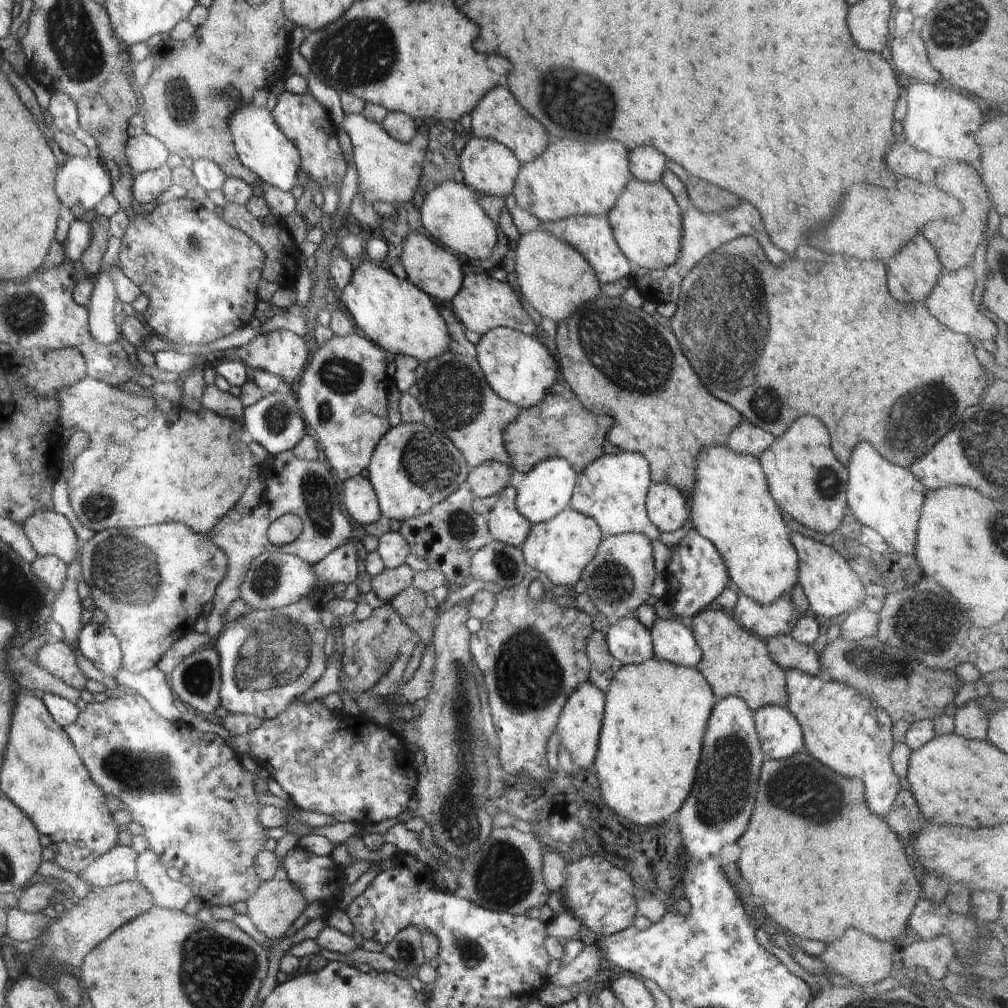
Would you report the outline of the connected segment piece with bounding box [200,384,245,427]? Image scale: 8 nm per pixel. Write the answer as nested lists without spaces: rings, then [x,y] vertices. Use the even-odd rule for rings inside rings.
[[[215,384],[205,385],[200,398],[202,408],[214,411],[217,415],[232,419],[244,427],[244,409],[239,397],[221,391]]]

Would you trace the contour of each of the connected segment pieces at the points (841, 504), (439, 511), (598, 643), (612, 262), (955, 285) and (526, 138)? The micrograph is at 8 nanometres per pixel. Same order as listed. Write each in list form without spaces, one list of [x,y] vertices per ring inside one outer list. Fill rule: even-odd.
[[[804,416],[792,422],[792,426],[780,438],[776,438],[776,442],[768,450],[762,452],[760,464],[768,478],[770,494],[786,514],[819,533],[828,534],[838,530],[848,506],[848,470],[834,458],[834,452],[830,448],[830,434],[818,418]],[[808,502],[822,514],[808,514]]]
[[[463,485],[448,496],[448,500],[432,506],[419,517],[410,517],[402,522],[399,533],[410,547],[405,563],[414,574],[427,570],[441,572],[451,588],[462,586],[470,580],[474,553],[490,541],[486,517],[472,509],[475,497],[470,488]]]
[[[594,630],[589,636],[586,650],[591,662],[589,681],[605,693],[611,678],[623,664],[611,655],[605,635],[600,631]]]
[[[576,215],[558,221],[548,221],[540,226],[550,234],[560,237],[563,241],[571,244],[589,262],[594,269],[597,279],[601,284],[616,282],[618,279],[629,280],[630,274],[636,270],[620,250],[615,241],[613,230],[606,217]]]
[[[967,266],[966,268],[959,268],[955,271],[944,270],[937,278],[937,283],[934,285],[930,296],[926,298],[926,308],[930,310],[930,314],[934,318],[938,318],[944,326],[948,326],[954,332],[962,332],[968,338],[974,338],[978,342],[982,340],[990,340],[998,334],[998,328],[994,326],[992,320],[984,318],[984,314],[980,314],[974,308],[972,302],[972,290],[974,290],[976,278],[974,278],[974,270]]]
[[[494,86],[470,113],[472,117],[470,135],[483,139],[492,139],[511,150],[523,165],[538,158],[550,142],[547,130],[526,112],[526,109],[508,92],[506,86]]]

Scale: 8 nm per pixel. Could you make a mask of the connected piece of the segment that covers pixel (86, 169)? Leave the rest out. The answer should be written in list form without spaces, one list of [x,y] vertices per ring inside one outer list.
[[[91,153],[86,158],[71,157],[66,160],[55,187],[64,206],[80,208],[80,212],[94,210],[96,204],[112,190],[110,177]]]

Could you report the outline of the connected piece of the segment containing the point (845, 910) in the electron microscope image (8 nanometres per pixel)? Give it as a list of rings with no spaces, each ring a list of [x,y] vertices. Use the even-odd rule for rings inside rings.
[[[806,750],[796,752],[792,758],[788,760],[777,761],[767,758],[762,765],[759,781],[760,788],[758,788],[758,798],[756,798],[756,806],[754,806],[754,814],[750,820],[748,830],[736,841],[740,846],[741,853],[739,854],[740,860],[737,860],[737,870],[742,874],[742,880],[748,880],[752,894],[760,896],[764,910],[768,912],[768,916],[778,922],[782,928],[790,930],[792,934],[800,936],[800,938],[810,938],[810,940],[822,940],[822,942],[834,942],[838,940],[846,928],[858,928],[866,934],[872,934],[880,940],[894,940],[896,936],[900,936],[906,928],[906,924],[910,918],[910,912],[922,897],[920,886],[918,886],[919,871],[911,860],[910,850],[896,838],[896,834],[886,826],[886,822],[872,814],[864,802],[865,786],[860,782],[860,778],[844,778],[832,770],[828,770],[824,764],[816,762],[811,754]]]

